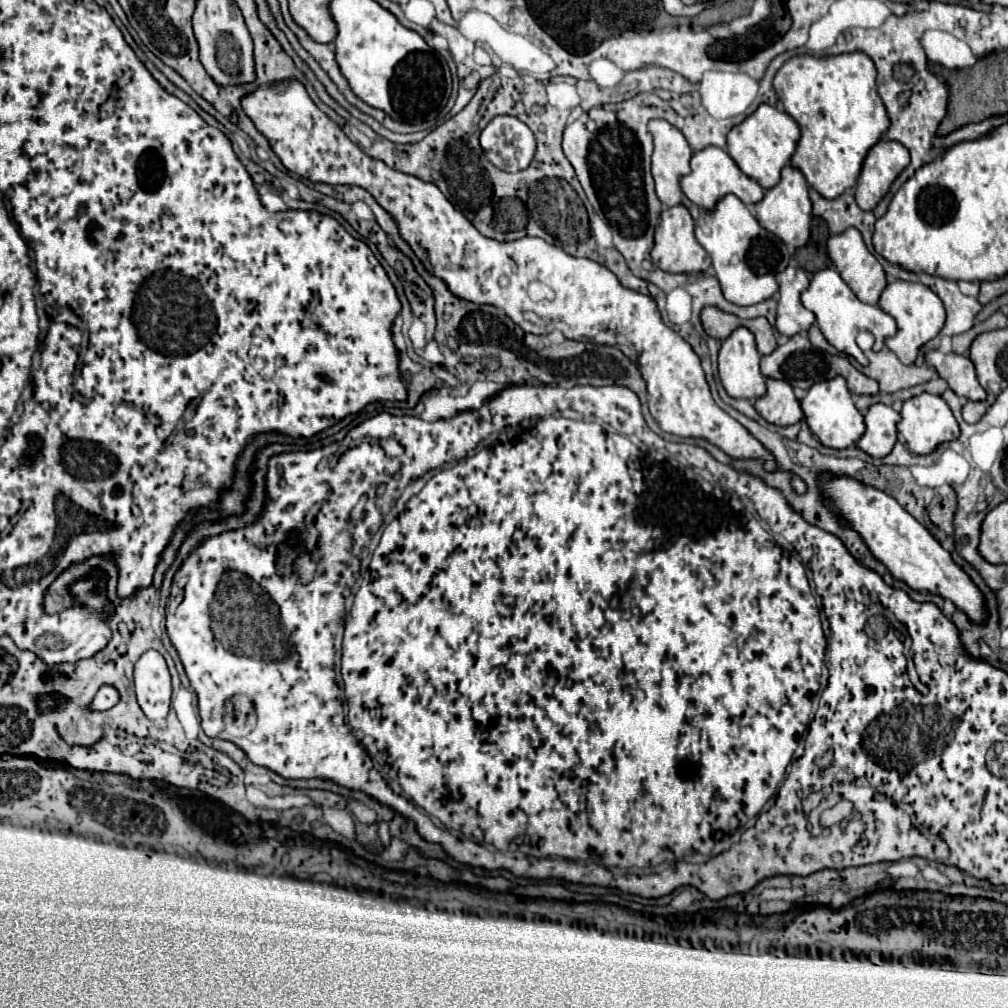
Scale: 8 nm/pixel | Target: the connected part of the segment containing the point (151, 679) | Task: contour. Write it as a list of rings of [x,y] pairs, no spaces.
[[[150,649],[134,665],[134,685],[142,712],[158,727],[166,727],[170,711],[170,672],[162,654]]]

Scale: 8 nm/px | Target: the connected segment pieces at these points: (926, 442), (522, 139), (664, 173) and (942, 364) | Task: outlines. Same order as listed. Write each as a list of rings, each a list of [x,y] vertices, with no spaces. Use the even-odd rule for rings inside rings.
[[[922,392],[920,396],[914,396],[904,402],[900,416],[902,416],[902,420],[898,422],[898,432],[902,434],[902,438],[906,440],[908,448],[914,454],[932,454],[940,444],[952,442],[960,436],[958,422],[942,396]]]
[[[496,116],[480,136],[486,158],[506,172],[528,168],[534,158],[536,142],[530,128],[514,116]]]
[[[650,120],[654,150],[652,154],[652,177],[660,202],[670,208],[682,202],[680,178],[690,172],[688,162],[692,150],[684,134],[666,120]]]
[[[940,350],[928,352],[926,362],[936,368],[936,372],[948,382],[948,386],[958,394],[968,400],[986,400],[984,388],[978,384],[976,378],[976,368],[970,358],[960,356],[956,352],[942,354]]]

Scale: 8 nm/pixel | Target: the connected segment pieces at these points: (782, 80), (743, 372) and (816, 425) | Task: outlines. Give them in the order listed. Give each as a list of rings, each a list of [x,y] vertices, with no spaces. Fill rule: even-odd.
[[[864,52],[838,56],[794,56],[776,72],[774,90],[784,106],[784,112],[790,114],[800,126],[800,140],[792,156],[792,166],[798,168],[808,184],[824,198],[836,198],[844,190],[854,188],[868,150],[882,138],[882,134],[890,126],[888,112],[876,90],[876,68],[872,58]]]
[[[738,328],[724,340],[718,356],[718,374],[732,398],[756,400],[764,396],[766,386],[760,374],[760,354],[754,334],[748,328]]]
[[[836,376],[832,380],[826,380],[826,382],[818,382],[814,384],[806,398],[802,400],[802,412],[804,412],[804,418],[812,430],[812,434],[820,440],[822,446],[826,448],[836,448],[836,450],[844,450],[848,446],[854,446],[866,426],[864,426],[864,416],[856,410],[854,402],[852,402],[852,394],[848,392],[846,388],[846,380],[842,376]]]

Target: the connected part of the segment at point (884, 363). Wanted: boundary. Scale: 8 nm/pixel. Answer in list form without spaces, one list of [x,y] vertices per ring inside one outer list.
[[[882,348],[880,352],[866,352],[870,364],[862,368],[854,362],[854,366],[864,372],[868,378],[874,378],[880,384],[880,392],[898,392],[904,388],[912,388],[924,384],[932,378],[934,368],[930,366],[906,366],[898,360],[894,352]]]

